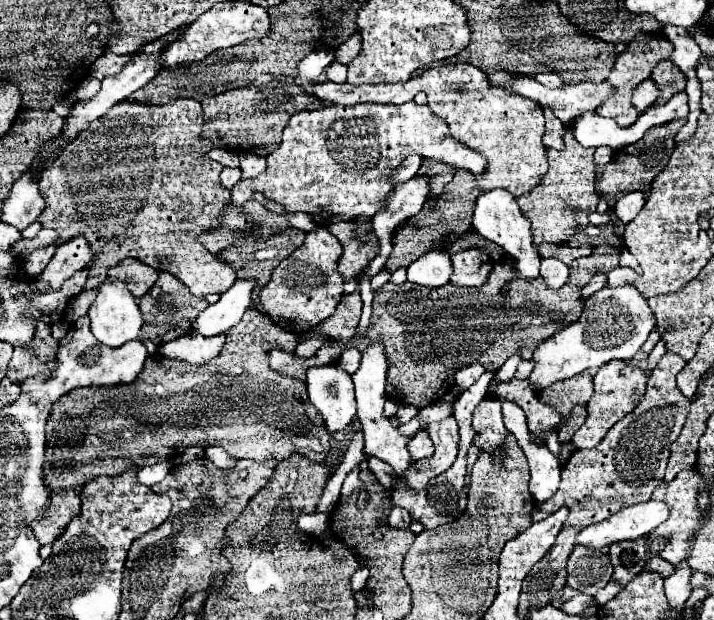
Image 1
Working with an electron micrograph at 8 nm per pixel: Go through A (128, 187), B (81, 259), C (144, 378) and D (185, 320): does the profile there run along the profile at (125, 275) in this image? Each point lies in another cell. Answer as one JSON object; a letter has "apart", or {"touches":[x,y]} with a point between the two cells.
{"A":{"touches":[133,258]},"B":"apart","C":"apart","D":{"touches":[151,285]}}

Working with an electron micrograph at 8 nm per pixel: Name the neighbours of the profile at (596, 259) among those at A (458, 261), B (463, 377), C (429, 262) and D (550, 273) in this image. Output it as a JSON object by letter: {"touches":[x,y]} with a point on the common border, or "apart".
{"A":{"touches":[476,286]},"B":{"touches":[466,366]},"C":{"touches":[426,286]},"D":{"touches":[560,286]}}

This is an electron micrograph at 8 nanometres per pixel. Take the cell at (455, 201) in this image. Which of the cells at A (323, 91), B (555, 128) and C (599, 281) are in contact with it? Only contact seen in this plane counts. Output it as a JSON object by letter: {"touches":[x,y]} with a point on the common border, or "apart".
{"A":{"touches":[476,184]},"B":"apart","C":"apart"}

